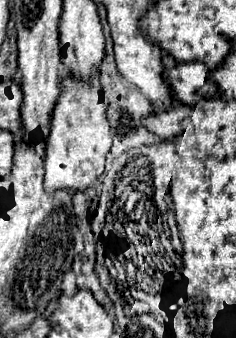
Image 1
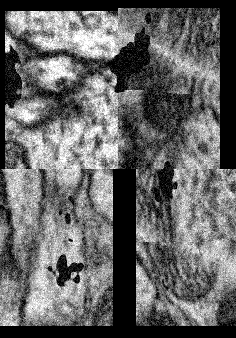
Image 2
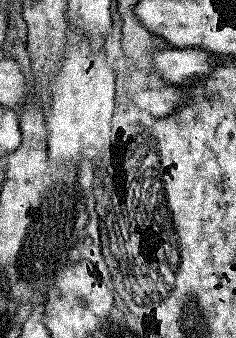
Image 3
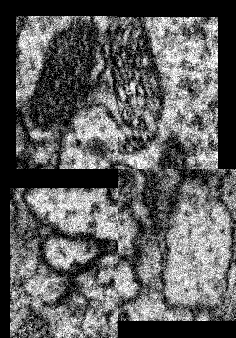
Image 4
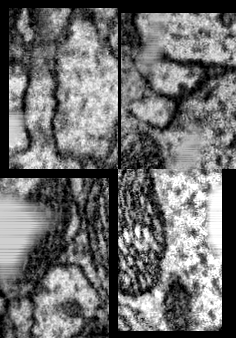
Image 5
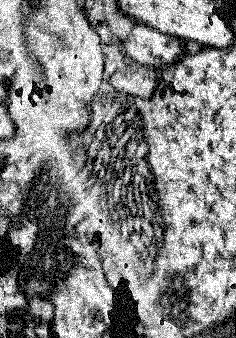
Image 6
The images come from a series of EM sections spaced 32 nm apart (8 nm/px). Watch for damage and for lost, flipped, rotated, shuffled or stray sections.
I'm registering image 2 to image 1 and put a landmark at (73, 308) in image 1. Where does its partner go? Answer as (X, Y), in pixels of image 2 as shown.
(199, 130)

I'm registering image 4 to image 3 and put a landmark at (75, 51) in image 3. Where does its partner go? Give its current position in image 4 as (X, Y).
(193, 203)

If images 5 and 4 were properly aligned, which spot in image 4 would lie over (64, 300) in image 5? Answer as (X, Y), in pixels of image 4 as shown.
(89, 139)

